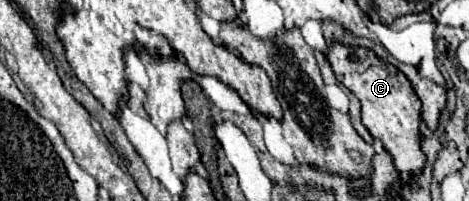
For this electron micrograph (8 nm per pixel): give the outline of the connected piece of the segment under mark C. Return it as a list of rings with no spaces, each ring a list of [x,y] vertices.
[[[331,44],[327,60],[337,76],[363,106],[363,124],[369,134],[383,142],[385,150],[393,156],[395,168],[403,174],[403,182],[409,182],[423,170],[425,152],[421,150],[421,100],[411,88],[407,76],[385,60],[381,60],[373,50],[367,48],[347,48],[343,44]]]

